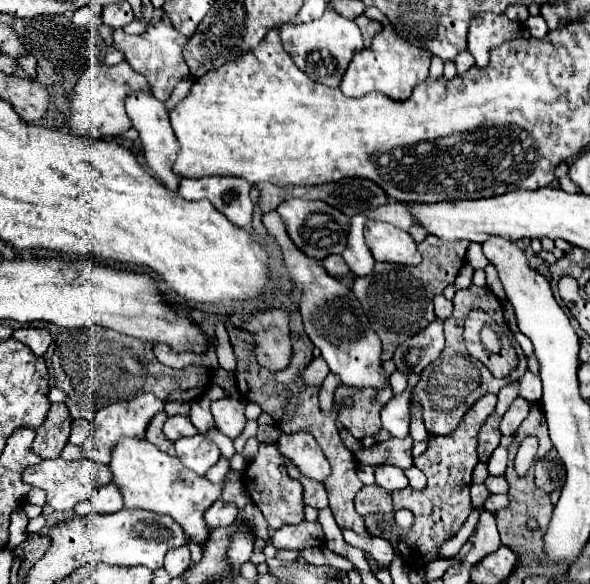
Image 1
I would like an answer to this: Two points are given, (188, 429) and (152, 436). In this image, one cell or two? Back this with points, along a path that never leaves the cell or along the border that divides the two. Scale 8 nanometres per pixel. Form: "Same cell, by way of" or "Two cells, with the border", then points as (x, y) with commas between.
Two cells, with the border (168, 417), (163, 427), (163, 433), (166, 435), (167, 439), (170, 439), (172, 442), (174, 442)

